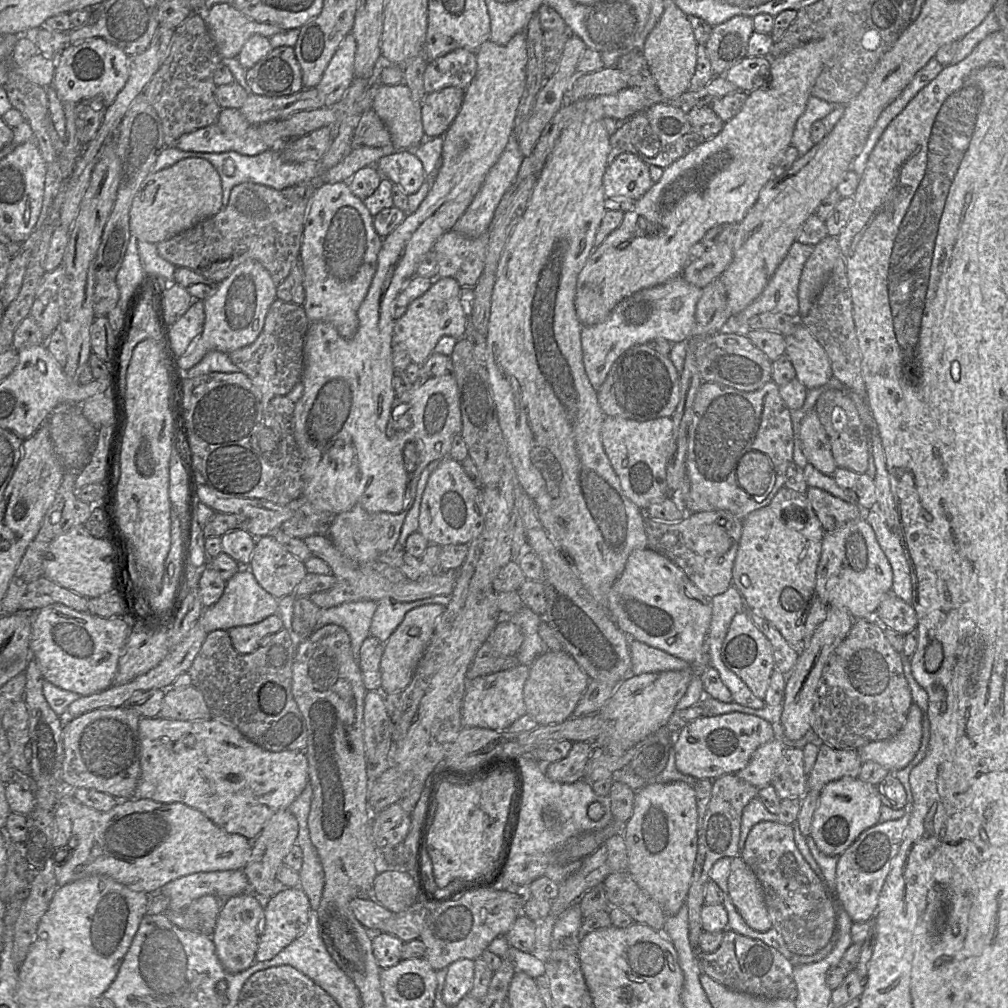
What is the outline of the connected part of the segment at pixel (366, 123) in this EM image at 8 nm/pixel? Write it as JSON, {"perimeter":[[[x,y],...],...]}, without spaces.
{"perimeter":[[[367,110],[359,116],[351,142],[352,148],[380,148],[392,144],[386,126],[372,110]]]}

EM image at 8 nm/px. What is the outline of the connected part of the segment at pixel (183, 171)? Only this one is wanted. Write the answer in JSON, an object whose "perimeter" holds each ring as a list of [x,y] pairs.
{"perimeter":[[[185,158],[156,173],[150,172],[144,179],[130,208],[131,235],[138,241],[156,244],[216,215],[221,209],[221,179],[215,168],[202,158]]]}

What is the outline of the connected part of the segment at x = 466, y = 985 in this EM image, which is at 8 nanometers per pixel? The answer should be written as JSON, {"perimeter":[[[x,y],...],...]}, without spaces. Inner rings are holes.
{"perimeter":[[[459,959],[447,967],[443,989],[443,1001],[455,1007],[468,995],[474,983],[474,960]]]}

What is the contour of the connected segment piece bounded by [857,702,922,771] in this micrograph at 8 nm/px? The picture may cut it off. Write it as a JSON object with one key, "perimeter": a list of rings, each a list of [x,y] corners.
{"perimeter":[[[912,702],[902,729],[893,737],[874,741],[857,749],[863,762],[880,764],[889,771],[907,766],[915,757],[921,745],[922,711]]]}

